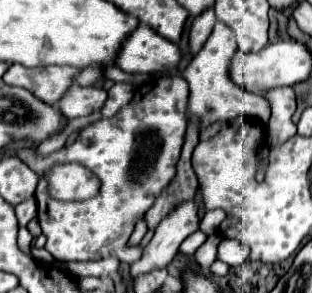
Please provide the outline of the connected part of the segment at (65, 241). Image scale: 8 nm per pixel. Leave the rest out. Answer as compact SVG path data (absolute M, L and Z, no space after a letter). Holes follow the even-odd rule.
M158 77L154 81L148 81L140 85L134 93L134 99L130 105L122 107L114 117L110 119L98 119L90 123L74 145L68 149L60 149L46 157L37 154L37 147L27 147L18 151L18 157L32 170L40 175L36 187L35 199L38 203L38 221L42 225L42 233L48 237L46 249L54 255L58 261L98 261L112 255L112 247L124 247L132 235L132 229L140 217L152 207L154 199L160 195L160 191L172 181L176 175L176 163L180 157L180 149L184 143L186 133L186 117L188 117L188 83L184 77ZM77 162L90 169L100 179L100 191L88 201L74 201L74 203L62 203L48 193L48 183L44 173L51 167L60 163Z

